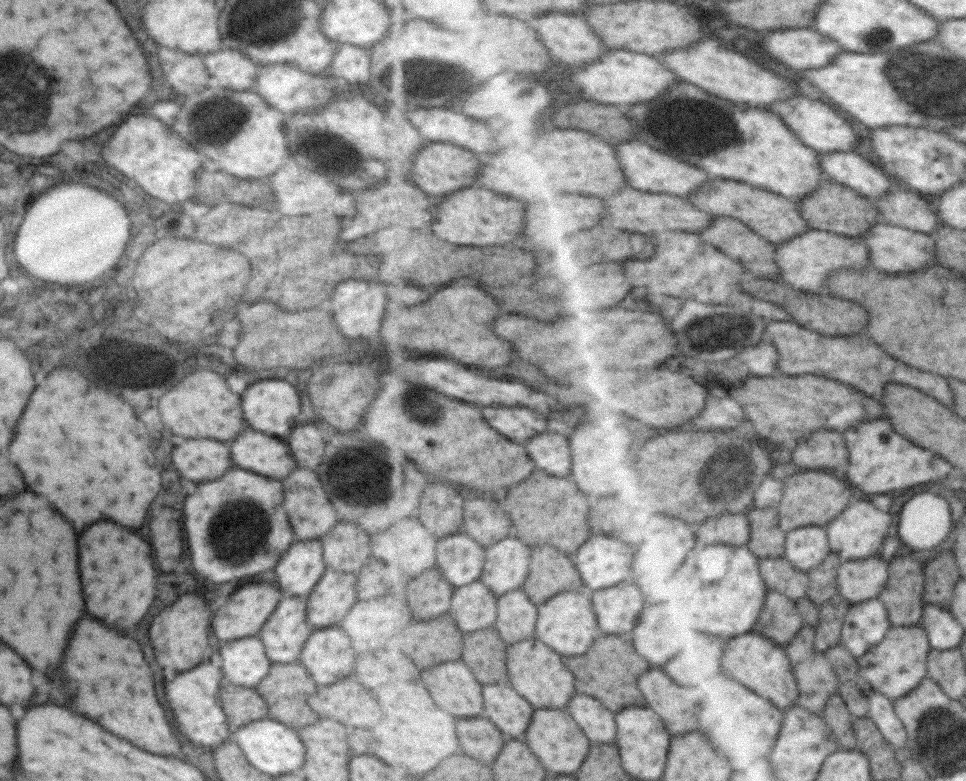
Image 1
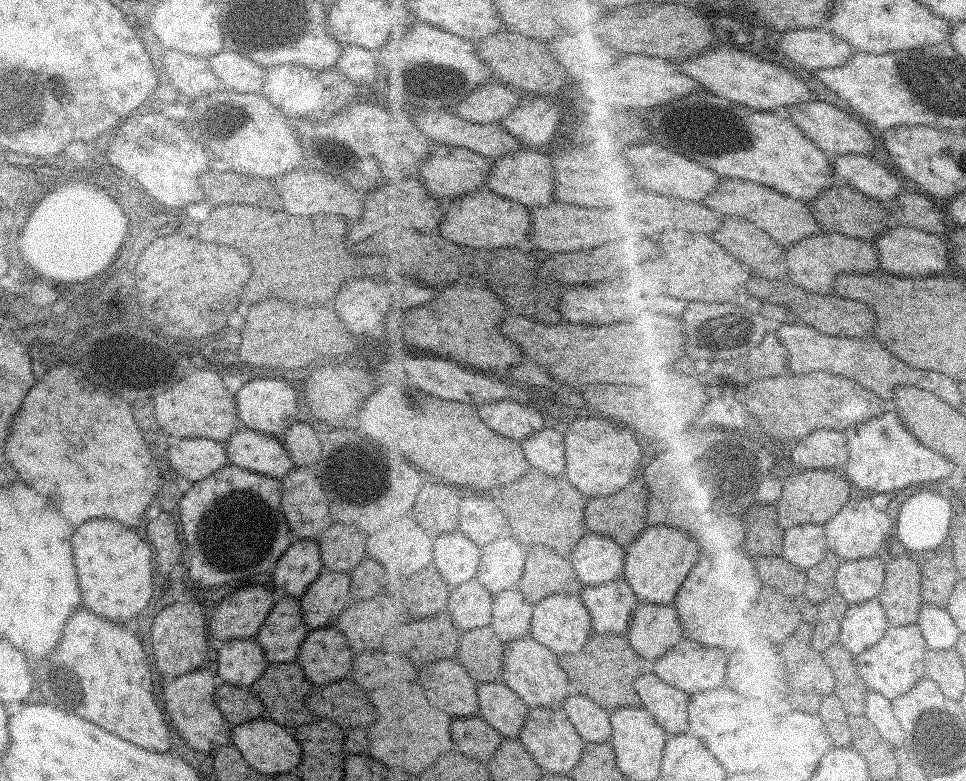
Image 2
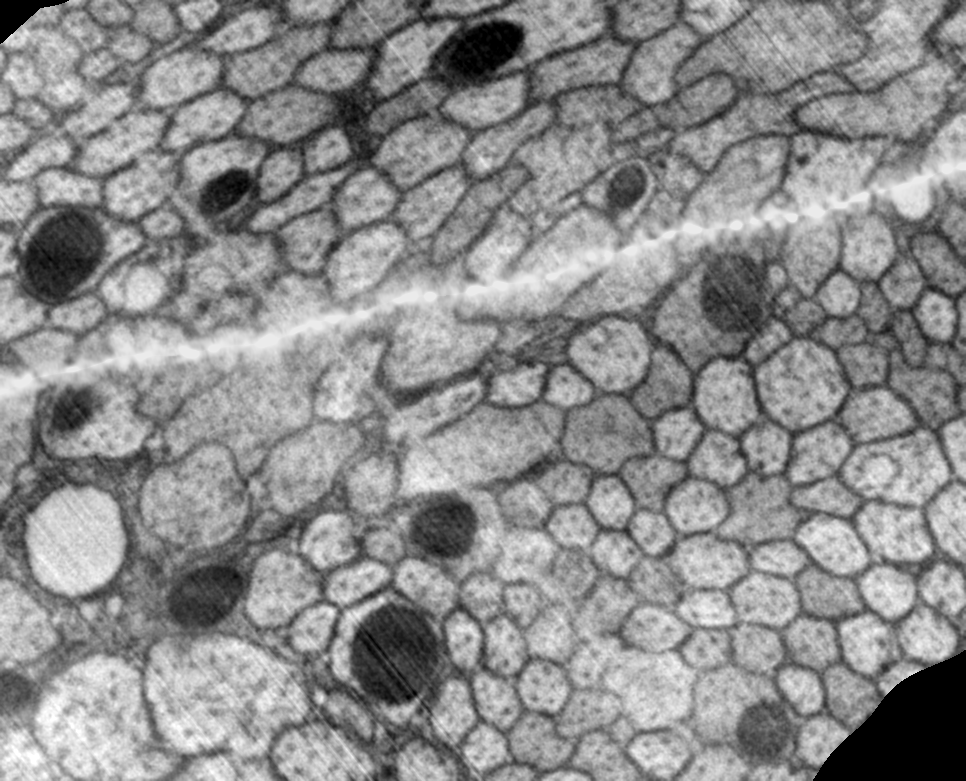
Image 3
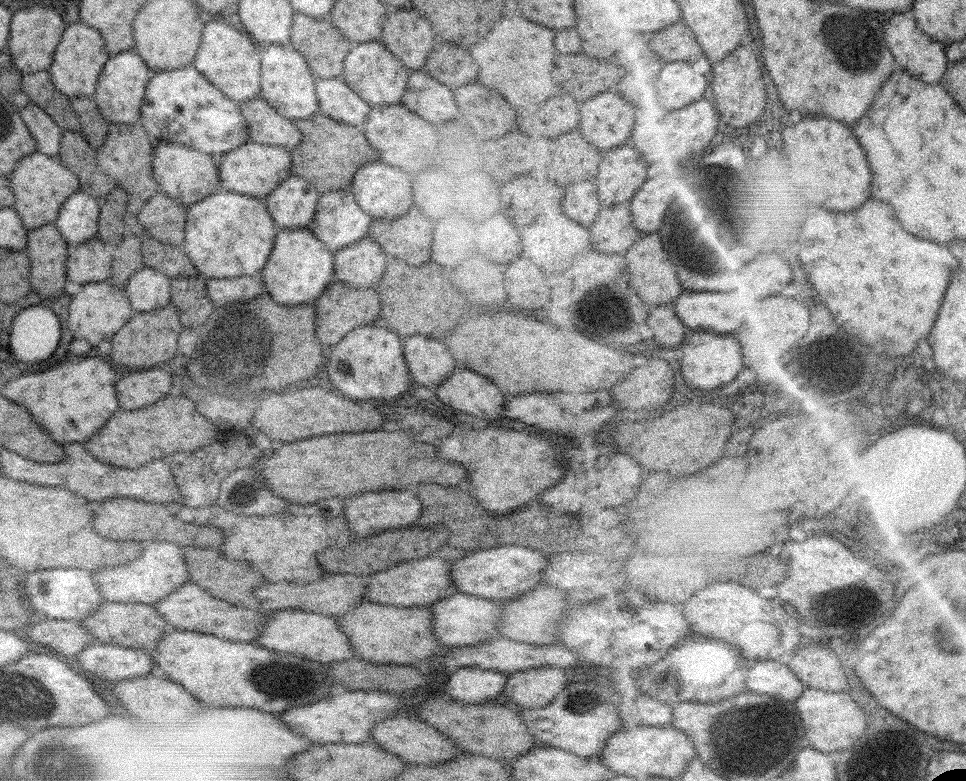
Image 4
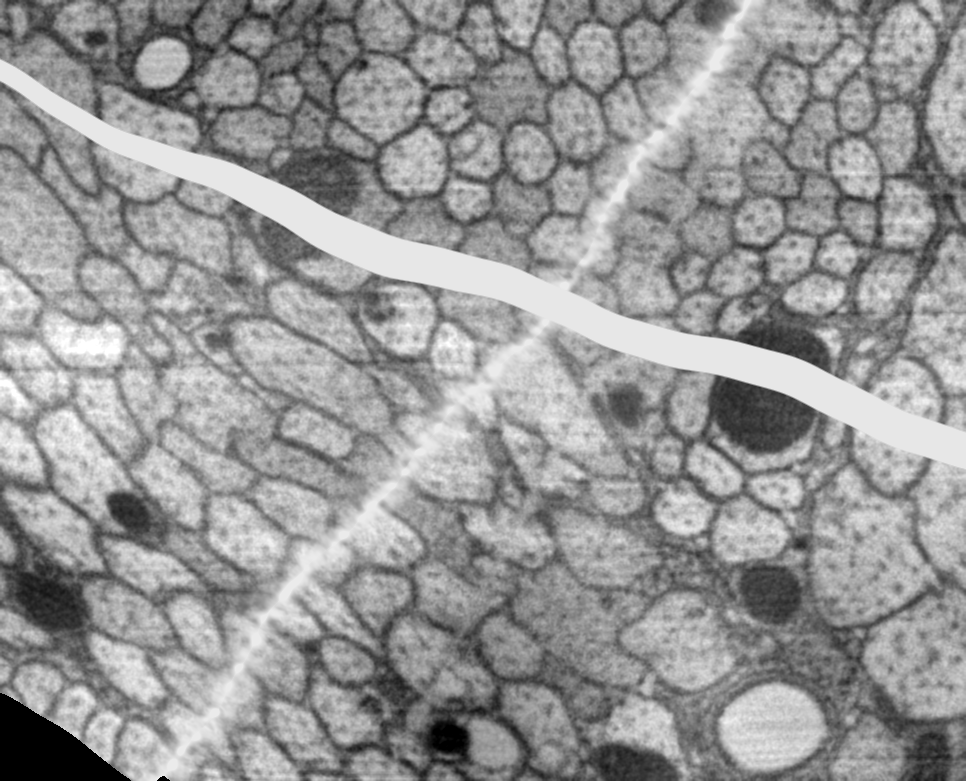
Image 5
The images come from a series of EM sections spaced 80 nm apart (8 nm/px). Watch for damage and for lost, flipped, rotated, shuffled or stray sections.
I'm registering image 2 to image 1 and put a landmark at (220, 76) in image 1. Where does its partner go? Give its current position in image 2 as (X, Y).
(219, 76)

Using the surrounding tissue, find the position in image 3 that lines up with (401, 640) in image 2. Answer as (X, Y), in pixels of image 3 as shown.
(591, 624)

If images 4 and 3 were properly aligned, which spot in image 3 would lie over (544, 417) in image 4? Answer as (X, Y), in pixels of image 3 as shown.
(434, 404)

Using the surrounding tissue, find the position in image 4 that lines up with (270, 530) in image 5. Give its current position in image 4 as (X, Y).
(397, 615)

